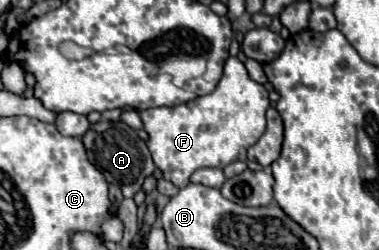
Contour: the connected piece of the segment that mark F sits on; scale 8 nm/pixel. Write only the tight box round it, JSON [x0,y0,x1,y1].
[140,58,270,188]

